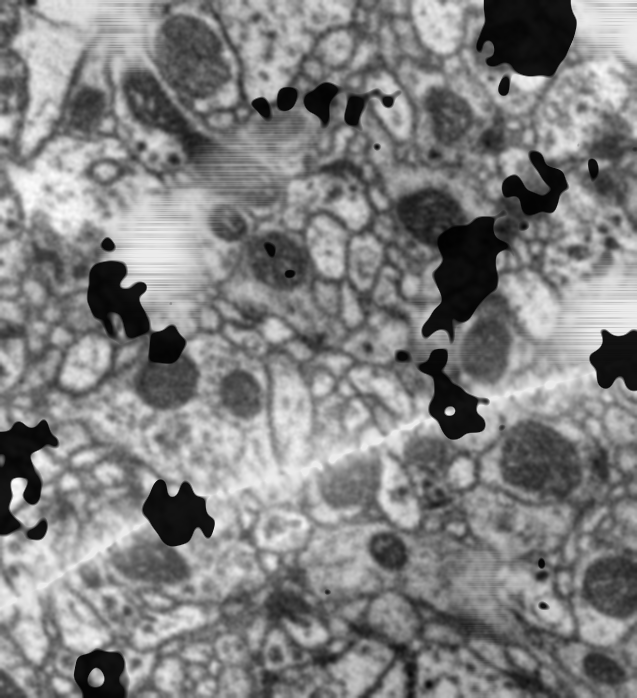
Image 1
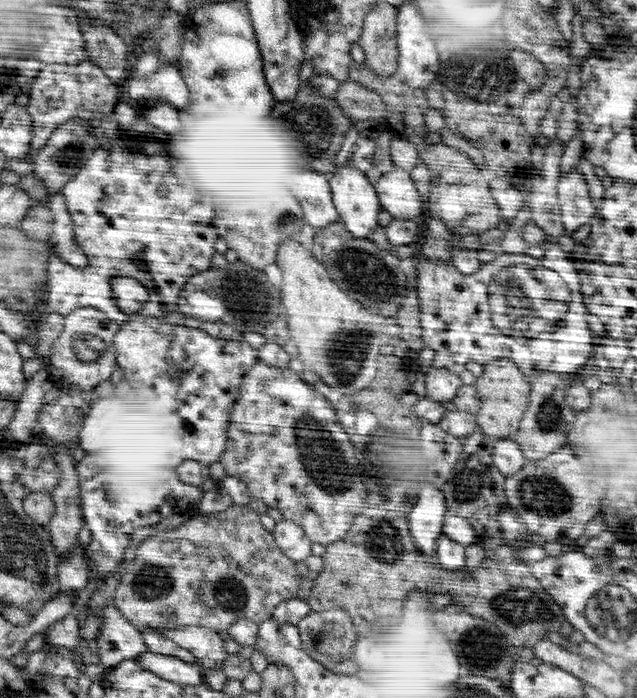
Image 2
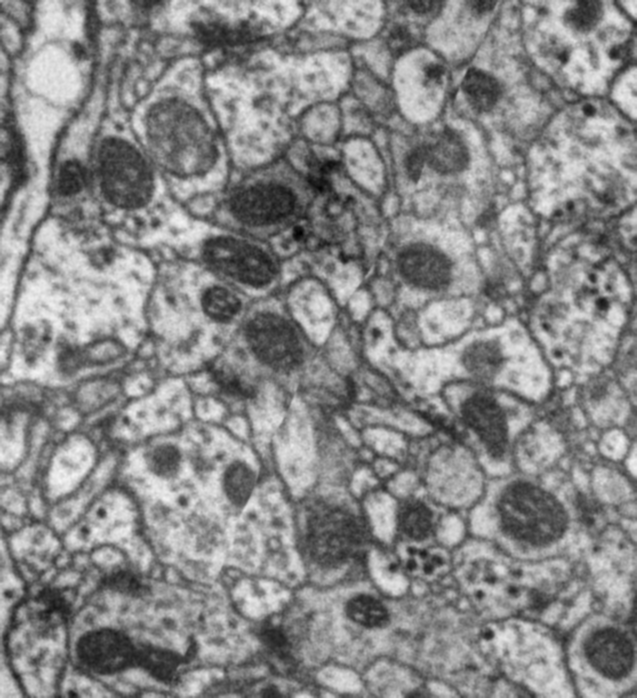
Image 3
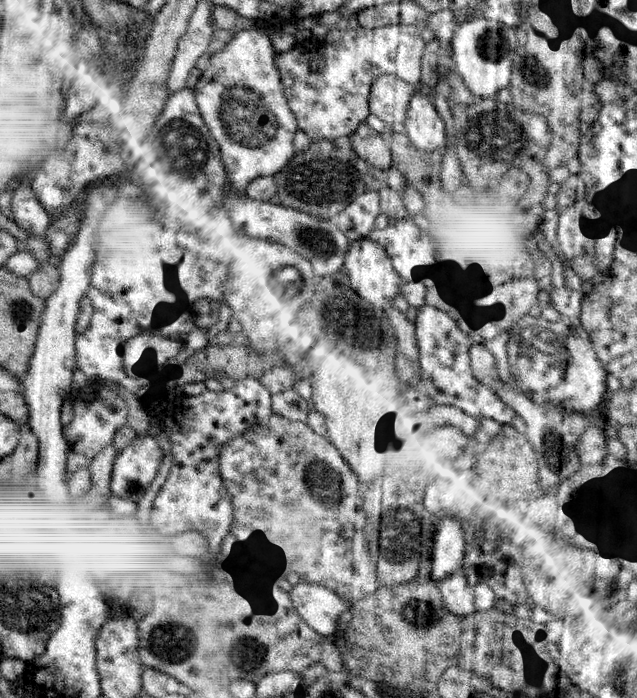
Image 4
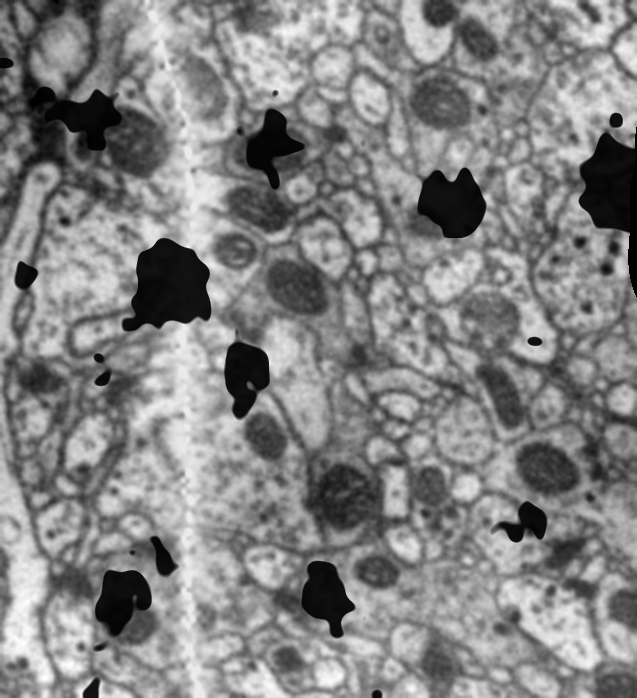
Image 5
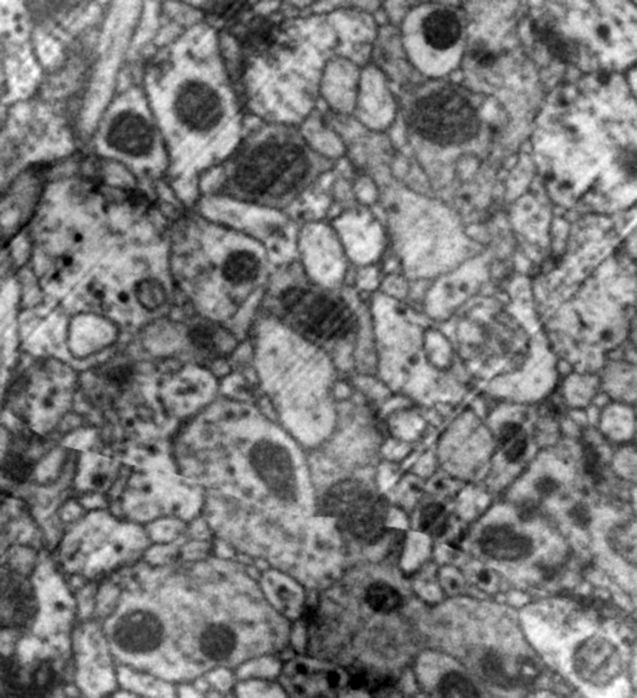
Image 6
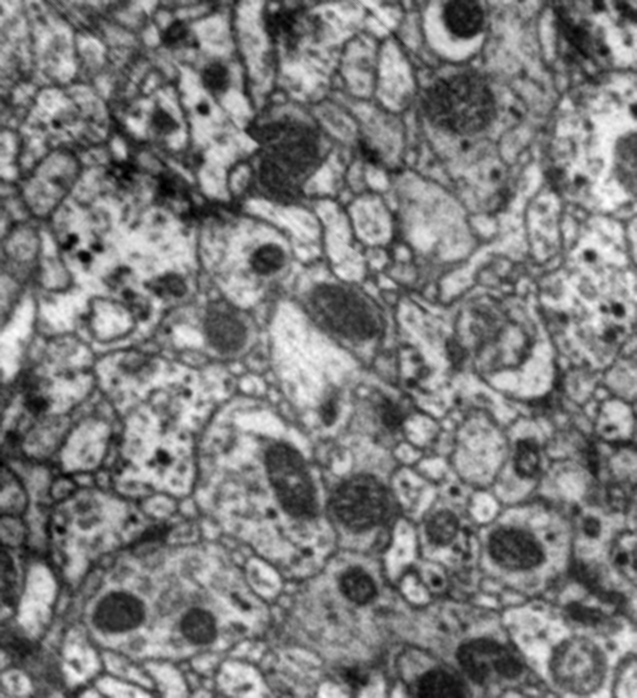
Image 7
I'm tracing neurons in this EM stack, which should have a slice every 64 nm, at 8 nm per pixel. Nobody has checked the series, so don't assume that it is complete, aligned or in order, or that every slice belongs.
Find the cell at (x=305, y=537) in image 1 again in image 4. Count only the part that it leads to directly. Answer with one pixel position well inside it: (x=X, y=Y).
(x=321, y=607)

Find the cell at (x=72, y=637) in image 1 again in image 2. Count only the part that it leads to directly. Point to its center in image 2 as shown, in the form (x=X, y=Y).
(x=167, y=668)

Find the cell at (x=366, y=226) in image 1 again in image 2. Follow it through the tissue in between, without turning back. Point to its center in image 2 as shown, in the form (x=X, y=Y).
(x=397, y=191)

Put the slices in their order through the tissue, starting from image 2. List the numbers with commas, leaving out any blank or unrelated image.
2, 7, 6, 4, 5, 3, 1

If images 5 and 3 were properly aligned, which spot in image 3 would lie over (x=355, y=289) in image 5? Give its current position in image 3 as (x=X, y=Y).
(x=349, y=326)

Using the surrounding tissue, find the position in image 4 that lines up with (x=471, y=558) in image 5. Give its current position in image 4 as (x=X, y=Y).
(x=521, y=605)

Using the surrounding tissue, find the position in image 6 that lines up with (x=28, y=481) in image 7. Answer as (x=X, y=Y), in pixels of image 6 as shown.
(x=39, y=507)

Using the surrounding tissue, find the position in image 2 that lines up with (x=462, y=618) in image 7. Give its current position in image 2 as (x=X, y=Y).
(x=495, y=571)

